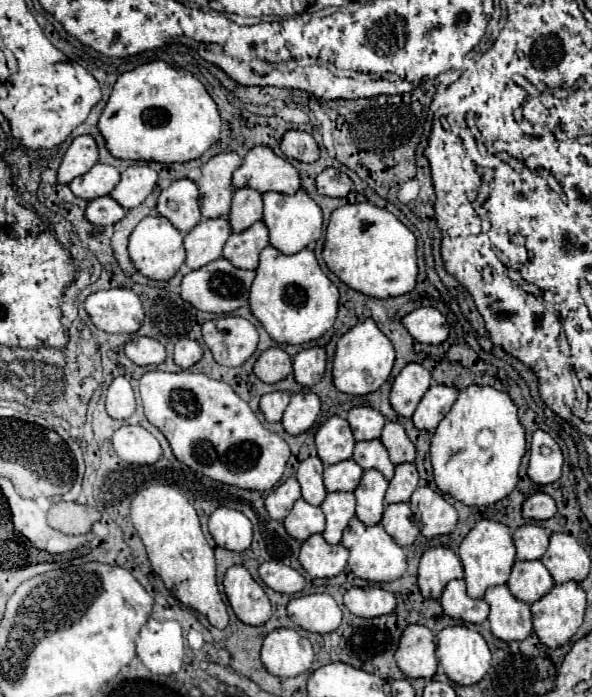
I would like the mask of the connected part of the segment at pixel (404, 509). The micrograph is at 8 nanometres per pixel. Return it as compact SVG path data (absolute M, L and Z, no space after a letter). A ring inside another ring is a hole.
M408 503L388 505L384 509L380 525L386 529L388 535L392 535L392 539L400 547L412 545L414 539L416 539L416 535L420 533L420 527L418 527L418 523L416 523L416 519L414 519Z

